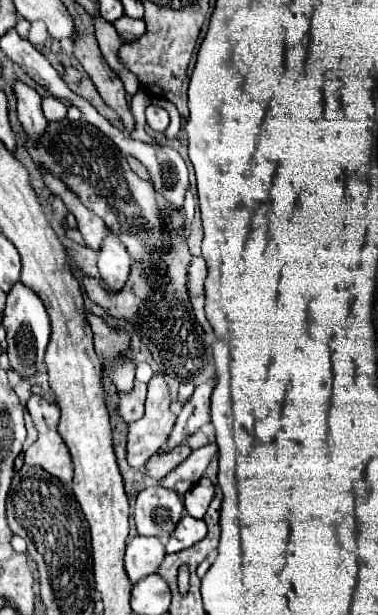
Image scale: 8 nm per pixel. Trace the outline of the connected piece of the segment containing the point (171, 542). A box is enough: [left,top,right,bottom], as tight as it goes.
[166,515,206,553]

